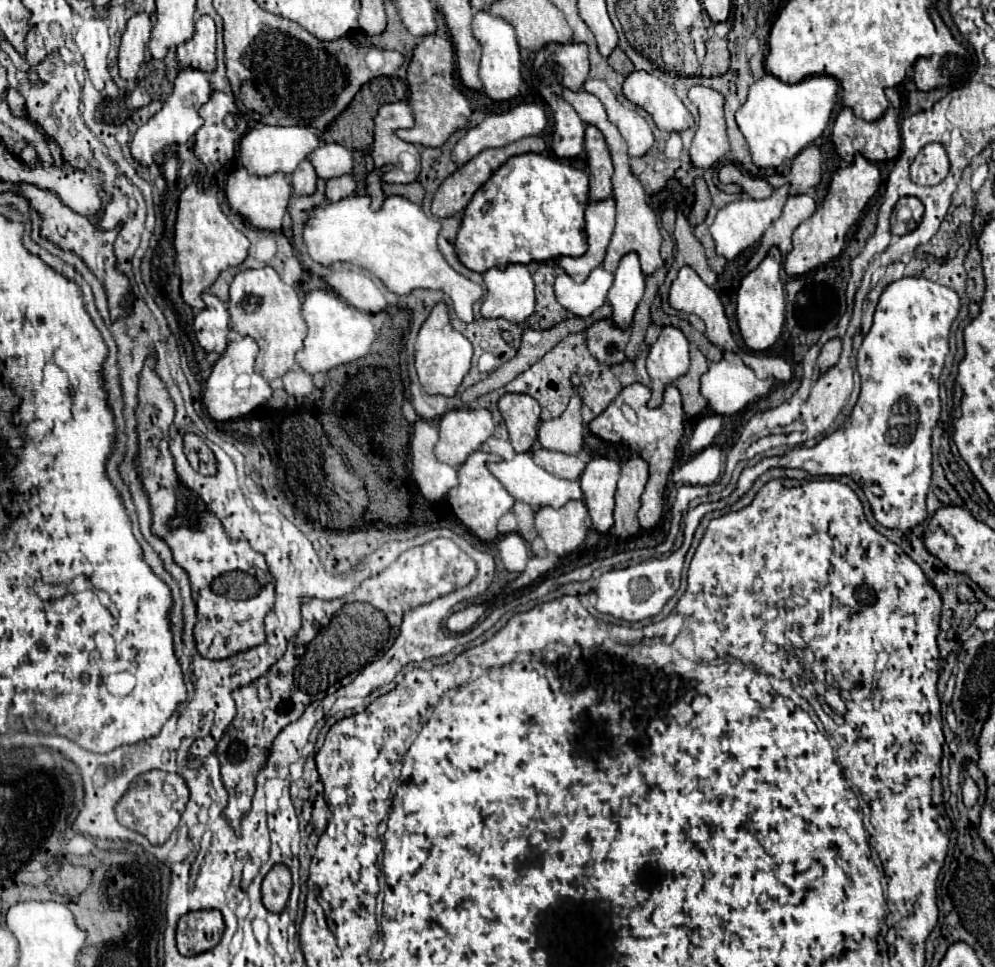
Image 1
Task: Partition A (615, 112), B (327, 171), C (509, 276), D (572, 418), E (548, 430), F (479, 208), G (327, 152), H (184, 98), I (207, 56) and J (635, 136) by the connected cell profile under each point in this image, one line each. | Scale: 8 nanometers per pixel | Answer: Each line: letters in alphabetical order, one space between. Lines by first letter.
A J
B G
C
D E
F
H
I

